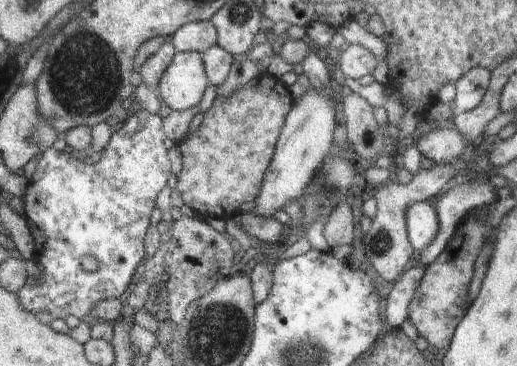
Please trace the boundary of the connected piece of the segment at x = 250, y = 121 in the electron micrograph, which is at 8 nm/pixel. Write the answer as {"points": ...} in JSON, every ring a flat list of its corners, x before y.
{"points":[[262,74,252,78,246,85,230,96,217,96,210,108,207,108,204,118,197,131,189,133,177,147,182,153,182,168,177,174,177,191,182,200,192,210,204,216,210,216,228,221,240,213,244,202,256,200,264,174,270,166,276,141,284,126,286,114,294,106,288,86,272,74]]}

